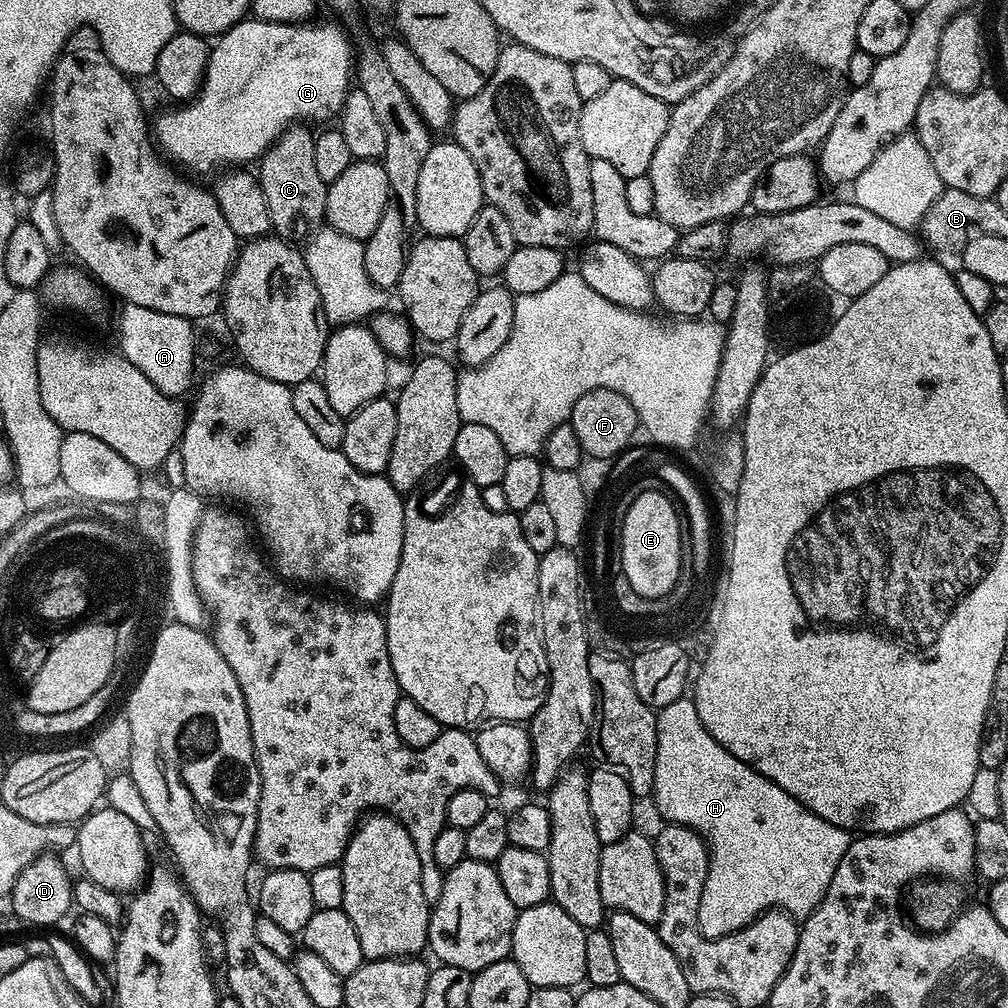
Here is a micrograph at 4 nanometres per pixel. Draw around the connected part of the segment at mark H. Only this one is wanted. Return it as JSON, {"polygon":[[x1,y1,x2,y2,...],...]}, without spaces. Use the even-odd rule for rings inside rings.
{"polygon":[[692,698,675,700,670,702,670,706,656,712,656,757,654,758,654,786,650,800,651,803,656,803,657,810,665,816,663,819,667,823,681,824,694,830,708,846,706,886,702,886,702,902,696,911,700,932,708,940,716,940,720,936,728,936,732,932,742,930,747,924,751,924,757,916,769,910,787,912,789,916,797,918,809,916,818,906,818,902,822,902,822,898,830,886,830,878,834,878,834,870,838,870,838,862,842,862,842,854,846,854,846,850,853,842,853,837,848,829,839,828,826,822,826,818,818,818,818,814,814,814,808,808,803,808,794,797,786,794,786,790,782,790,782,786,770,782,770,778,755,772,752,765,734,758,734,754,730,754,730,750,722,747,702,726,702,718,698,718,696,702]]}

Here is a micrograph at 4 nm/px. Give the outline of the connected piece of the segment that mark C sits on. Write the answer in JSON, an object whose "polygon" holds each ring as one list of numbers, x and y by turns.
{"polygon":[[307,127,287,128,258,161,258,179,262,194,266,194,266,206,270,206,272,232,289,242,307,241,325,223,328,185,322,182,314,163,316,137,304,128]]}

